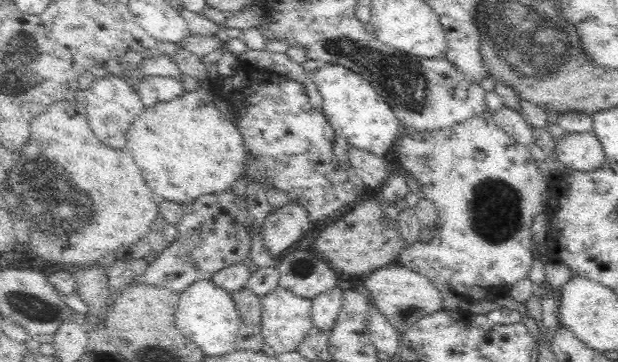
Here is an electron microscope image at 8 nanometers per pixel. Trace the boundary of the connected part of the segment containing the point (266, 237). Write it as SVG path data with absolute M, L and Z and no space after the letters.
M295 202L274 209L262 224L264 249L275 258L282 256L283 250L293 246L306 233L313 229L312 219L307 211Z

